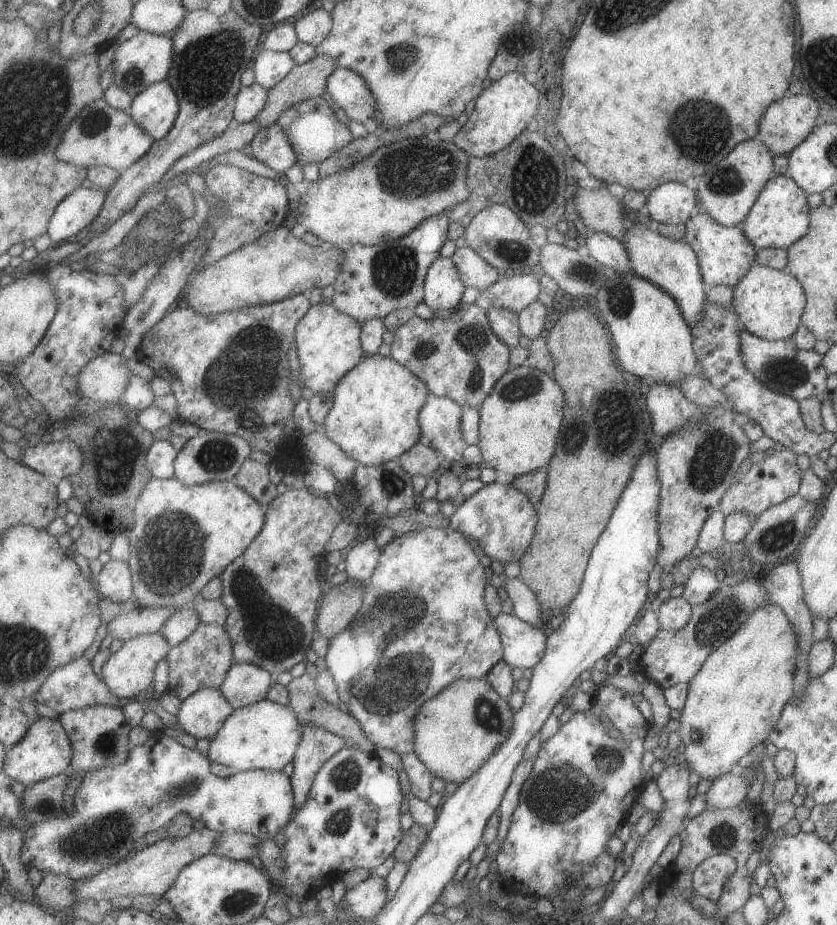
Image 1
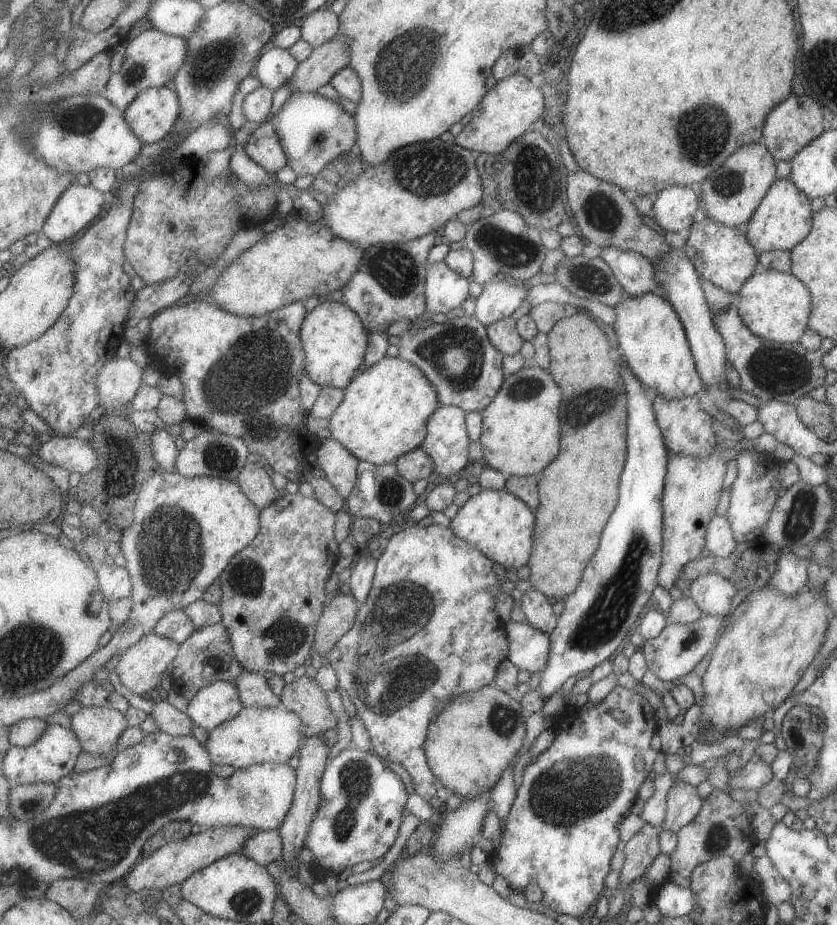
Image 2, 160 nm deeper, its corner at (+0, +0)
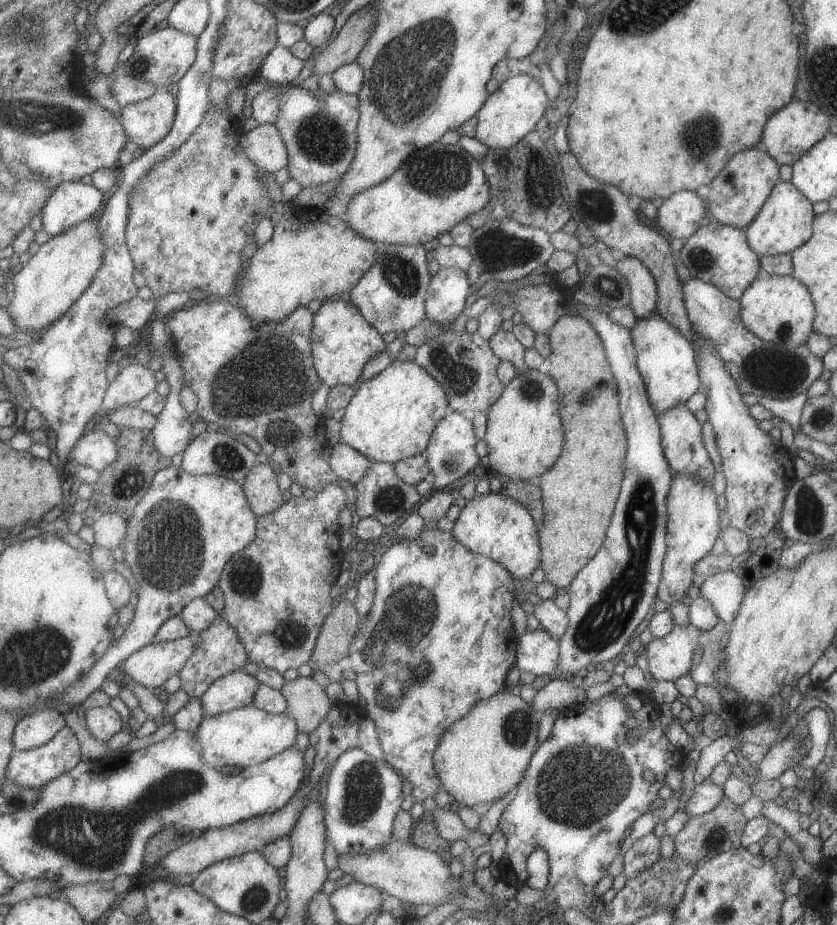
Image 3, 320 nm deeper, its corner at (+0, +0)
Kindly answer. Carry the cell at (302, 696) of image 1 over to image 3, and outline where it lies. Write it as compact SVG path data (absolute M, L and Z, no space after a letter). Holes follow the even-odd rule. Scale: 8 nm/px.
M312 677L286 681L282 691L288 700L287 714L295 718L300 732L308 735L319 728L335 705L326 689Z

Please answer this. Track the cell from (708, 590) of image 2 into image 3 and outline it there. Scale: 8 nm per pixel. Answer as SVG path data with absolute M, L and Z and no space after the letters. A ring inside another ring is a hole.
M731 570L705 577L699 587L700 596L710 602L726 626L731 626L746 589L742 580Z

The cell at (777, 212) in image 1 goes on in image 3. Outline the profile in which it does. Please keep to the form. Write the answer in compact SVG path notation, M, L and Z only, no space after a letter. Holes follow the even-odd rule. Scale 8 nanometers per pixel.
M790 180L777 181L757 216L747 225L745 234L749 248L761 256L790 253L794 248L801 246L812 235L814 214L811 205L812 202L798 191Z

